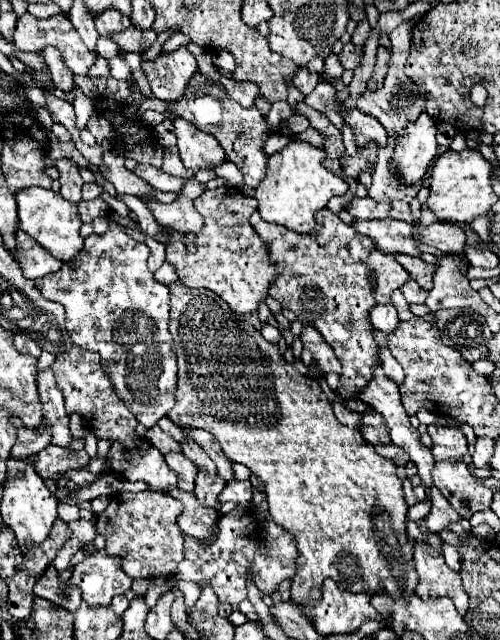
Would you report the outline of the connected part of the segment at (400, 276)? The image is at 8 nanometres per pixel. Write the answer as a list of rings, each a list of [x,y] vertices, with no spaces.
[[[373,251],[369,255],[369,269],[375,271],[377,285],[375,285],[375,299],[379,305],[391,303],[391,293],[395,289],[401,289],[411,277],[409,273],[395,261],[393,255],[385,255],[381,251]]]

